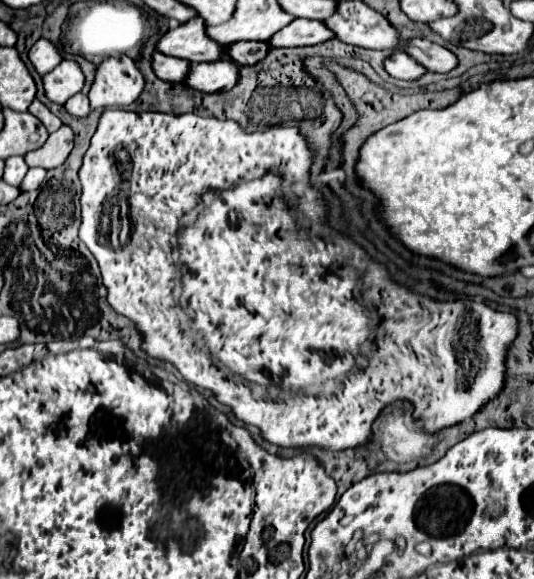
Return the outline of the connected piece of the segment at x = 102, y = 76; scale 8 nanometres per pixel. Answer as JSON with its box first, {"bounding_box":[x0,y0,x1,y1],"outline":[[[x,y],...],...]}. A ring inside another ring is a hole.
{"bounding_box":[89,56,145,108],"outline":[[[129,56],[107,58],[99,64],[95,82],[89,90],[91,108],[127,106],[139,98],[145,78]]]}

